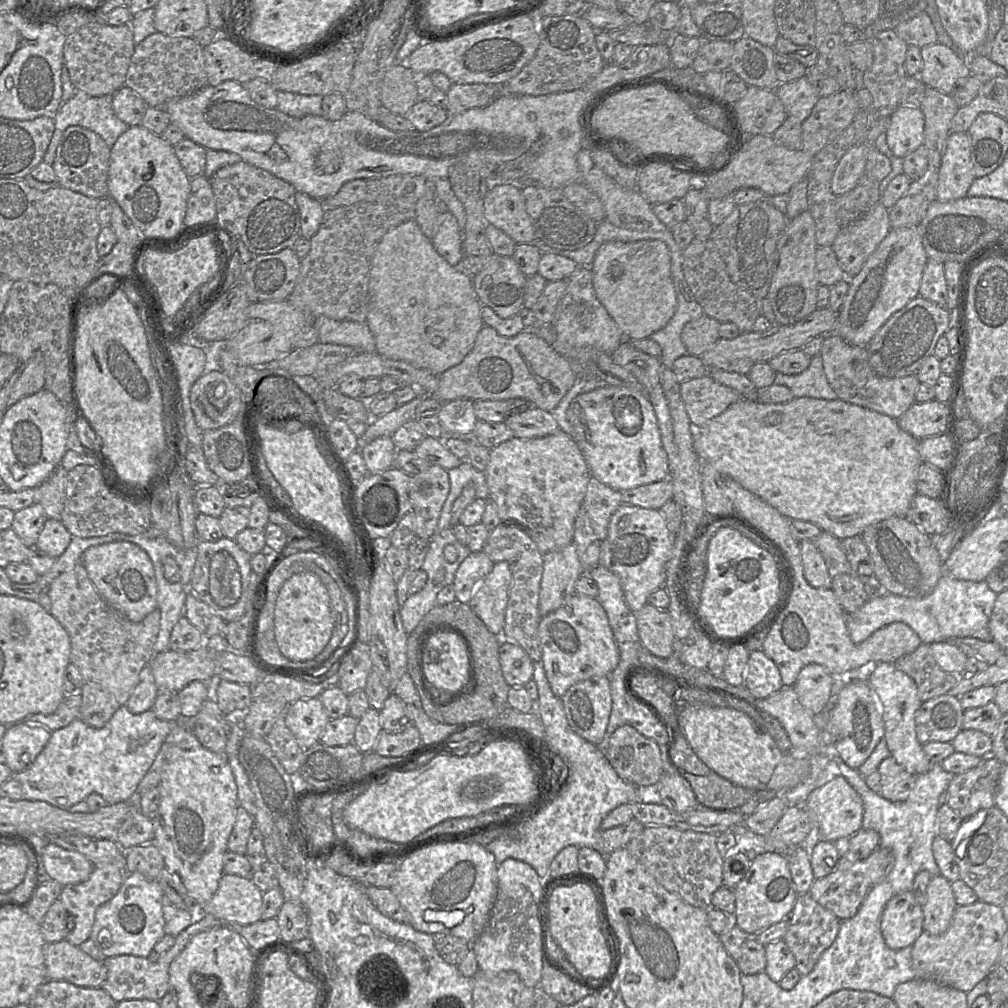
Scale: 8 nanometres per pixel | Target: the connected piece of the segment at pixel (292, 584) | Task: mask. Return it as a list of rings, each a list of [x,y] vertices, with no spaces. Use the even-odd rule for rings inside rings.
[[[310,572],[292,575],[281,587],[274,610],[274,633],[281,653],[292,661],[312,661],[329,643],[332,631],[330,598],[322,581]]]

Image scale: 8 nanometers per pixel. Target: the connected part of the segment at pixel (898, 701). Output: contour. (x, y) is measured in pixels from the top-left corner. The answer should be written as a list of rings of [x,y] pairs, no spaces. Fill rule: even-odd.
[[[880,662],[866,670],[867,683],[881,707],[884,724],[884,739],[890,755],[914,776],[921,775],[931,768],[931,762],[923,751],[915,731],[915,715],[923,701],[920,700],[913,679],[897,669],[894,663]]]

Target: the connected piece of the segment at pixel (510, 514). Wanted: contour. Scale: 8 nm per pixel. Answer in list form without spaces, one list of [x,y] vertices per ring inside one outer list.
[[[561,430],[538,438],[513,437],[490,449],[485,473],[489,500],[495,505],[502,523],[517,523],[523,527],[543,555],[573,543],[575,520],[583,505],[591,473],[584,454],[572,437]]]

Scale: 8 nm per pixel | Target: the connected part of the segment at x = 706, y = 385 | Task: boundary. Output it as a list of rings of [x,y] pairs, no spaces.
[[[708,373],[685,380],[679,386],[681,399],[694,429],[702,427],[742,398],[735,390],[716,382]]]

